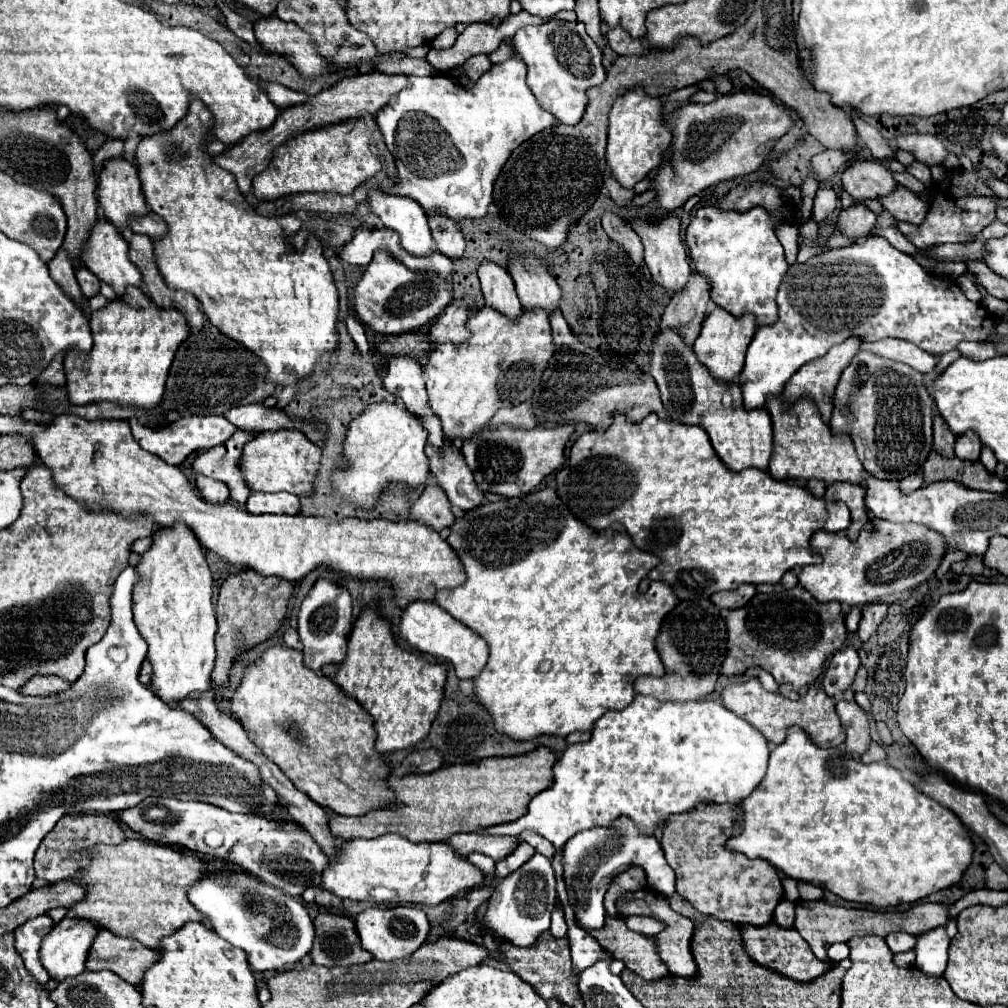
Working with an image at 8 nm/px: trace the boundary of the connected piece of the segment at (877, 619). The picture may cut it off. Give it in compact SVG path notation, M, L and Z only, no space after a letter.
M870 604L862 610L862 620L860 620L860 628L858 628L858 636L862 642L866 642L882 624L882 620L886 618L886 604Z

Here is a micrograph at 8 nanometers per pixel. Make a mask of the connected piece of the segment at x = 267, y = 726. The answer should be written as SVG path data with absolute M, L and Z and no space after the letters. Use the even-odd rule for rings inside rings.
M270 646L252 664L248 664L240 686L230 698L230 710L246 728L250 740L254 740L254 744L258 744L258 748L264 752L264 756L278 764L290 782L322 808L342 816L362 816L374 808L392 804L394 794L384 784L384 778L390 770L382 768L384 758L374 752L376 732L370 714L362 710L354 698L346 696L332 680L326 676L322 678L314 670L306 668L298 650ZM294 730L298 730L300 736L294 736Z

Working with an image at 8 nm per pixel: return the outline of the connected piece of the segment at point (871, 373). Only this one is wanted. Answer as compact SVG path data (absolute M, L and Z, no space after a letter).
M860 350L858 356L854 356L854 360L850 362L850 366L842 372L842 378L836 386L830 428L834 434L846 434L852 438L858 458L870 476L900 482L902 478L920 472L932 450L932 416L932 400L922 384L920 372L912 370L902 362L886 360L872 352Z

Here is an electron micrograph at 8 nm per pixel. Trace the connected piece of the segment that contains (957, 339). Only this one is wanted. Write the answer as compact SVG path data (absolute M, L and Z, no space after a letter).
M870 236L862 242L822 252L810 258L806 264L792 264L782 280L776 300L780 308L780 318L776 324L756 330L746 352L746 364L738 376L746 410L764 408L766 398L780 396L784 384L800 366L824 356L830 346L854 334L866 342L882 338L902 338L914 342L916 346L934 356L954 350L962 340L992 344L1002 342L1002 336L998 336L996 332L996 318L992 318L982 304L974 304L972 300L968 300L952 278L944 280L936 274L930 274L914 258L896 250L882 236Z

